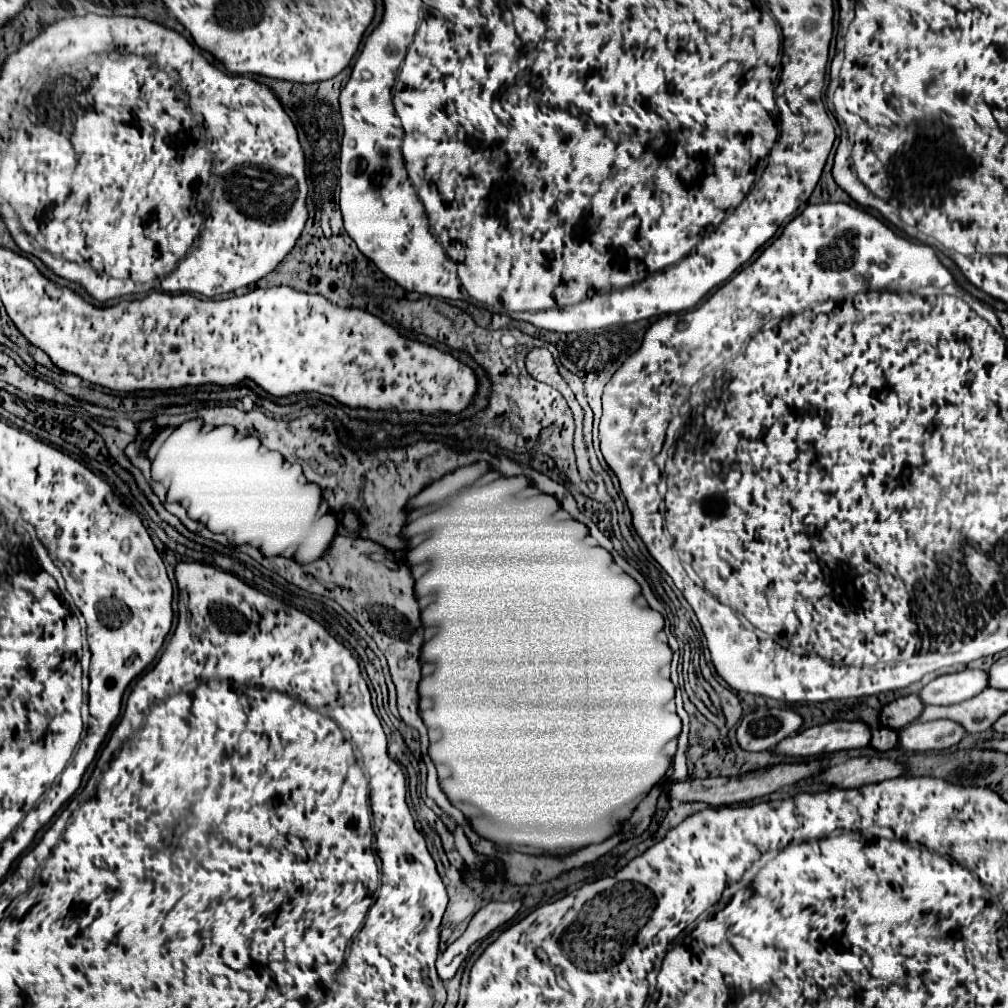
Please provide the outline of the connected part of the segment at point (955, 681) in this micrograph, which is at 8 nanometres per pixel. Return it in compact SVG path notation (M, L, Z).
M965 669L933 679L919 691L919 697L925 705L953 705L979 695L987 687L987 671Z

